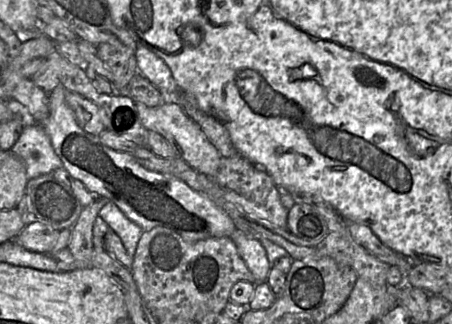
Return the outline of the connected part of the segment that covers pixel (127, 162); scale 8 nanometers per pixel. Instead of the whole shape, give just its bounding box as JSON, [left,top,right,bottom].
[39,85,271,283]

